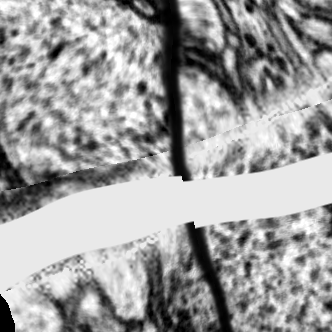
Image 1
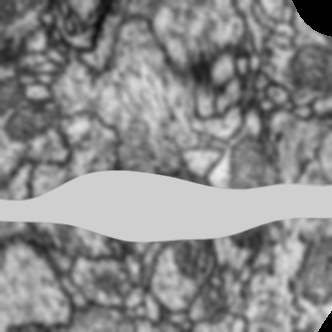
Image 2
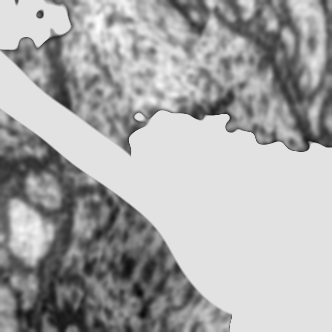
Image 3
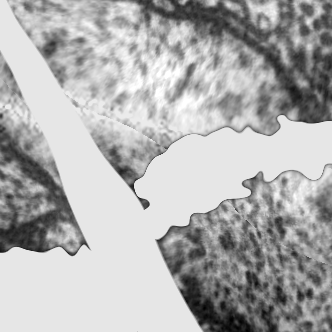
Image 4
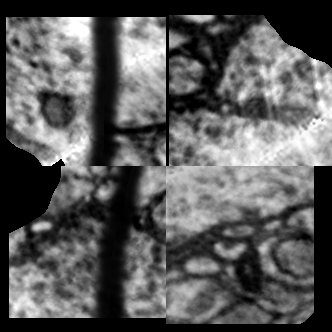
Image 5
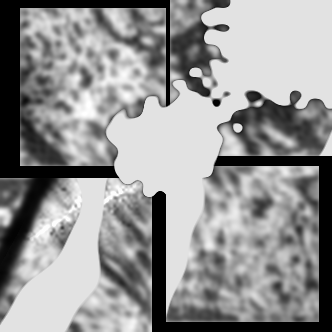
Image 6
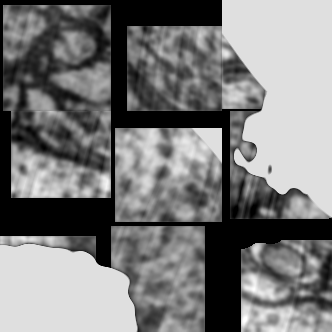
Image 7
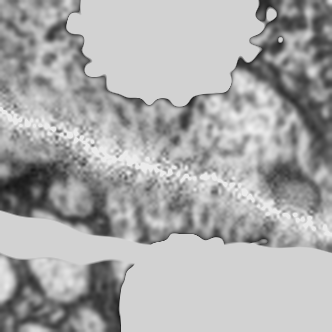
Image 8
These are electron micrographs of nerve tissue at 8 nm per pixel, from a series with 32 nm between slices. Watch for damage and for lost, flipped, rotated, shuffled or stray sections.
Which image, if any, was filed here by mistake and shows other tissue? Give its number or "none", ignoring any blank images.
2

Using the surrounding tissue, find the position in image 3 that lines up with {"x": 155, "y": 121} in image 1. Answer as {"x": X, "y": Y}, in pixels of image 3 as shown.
{"x": 208, "y": 101}

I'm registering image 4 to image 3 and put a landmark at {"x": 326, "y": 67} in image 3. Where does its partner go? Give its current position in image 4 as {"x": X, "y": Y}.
{"x": 281, "y": 10}

